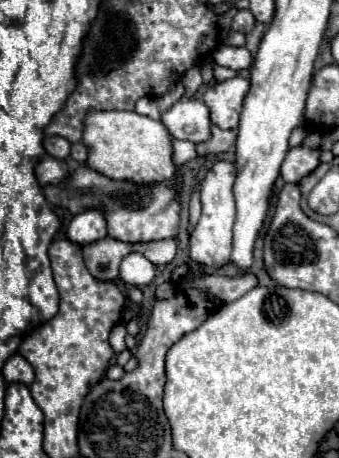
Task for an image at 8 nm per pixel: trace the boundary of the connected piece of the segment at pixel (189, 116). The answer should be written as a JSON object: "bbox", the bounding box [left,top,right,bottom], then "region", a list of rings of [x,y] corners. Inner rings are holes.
{"bbox":[161,98,211,144],"region":[[[197,98],[175,102],[163,114],[161,120],[169,130],[169,134],[177,140],[189,140],[199,144],[211,138],[209,108]]]}

